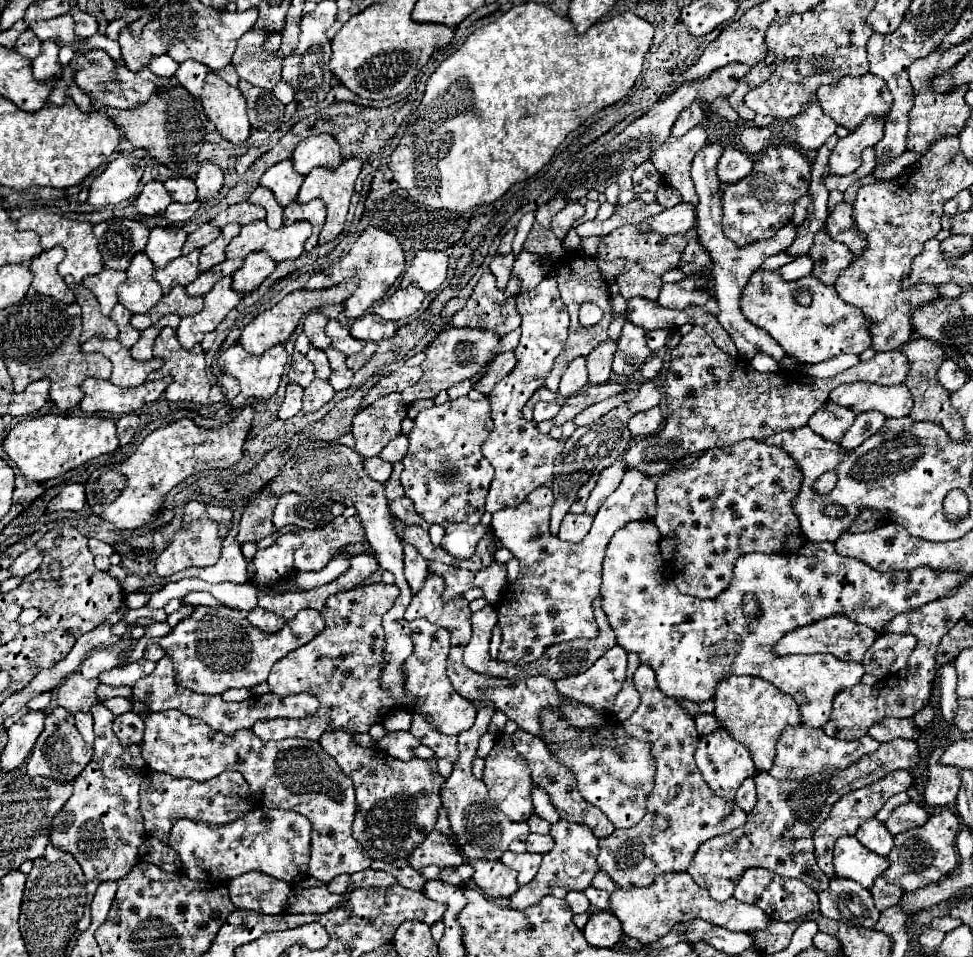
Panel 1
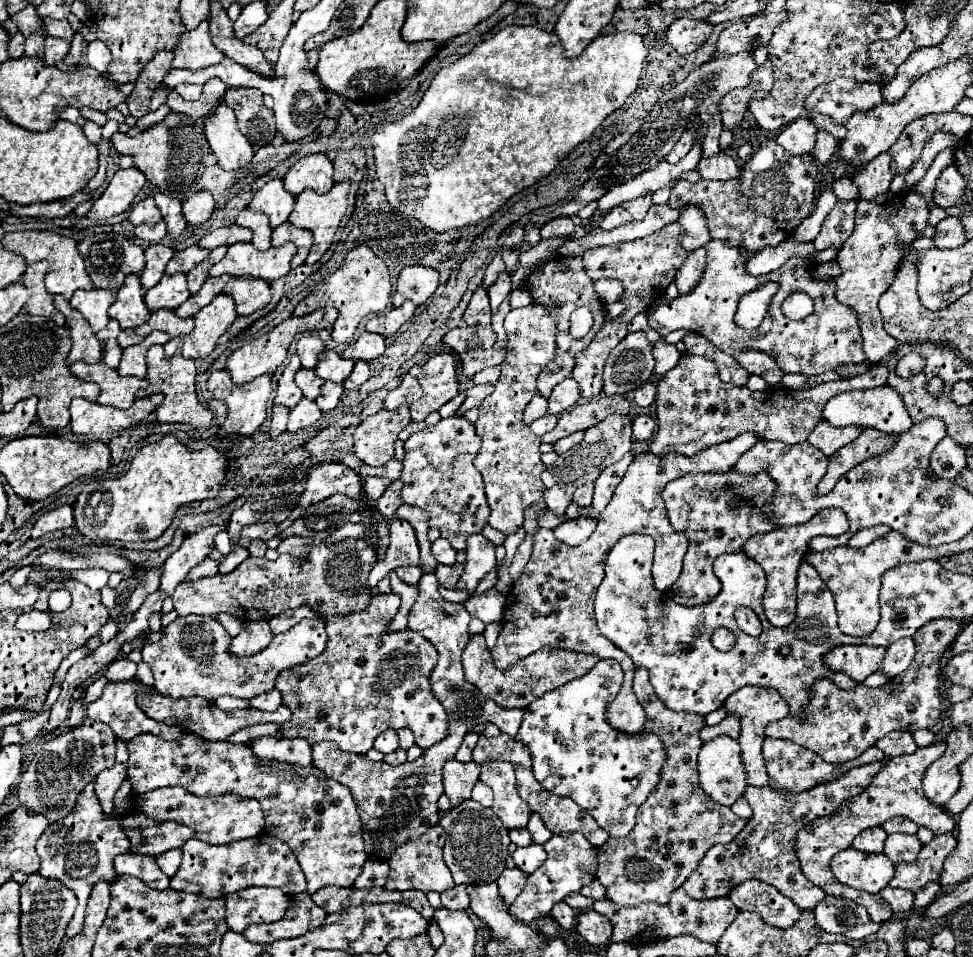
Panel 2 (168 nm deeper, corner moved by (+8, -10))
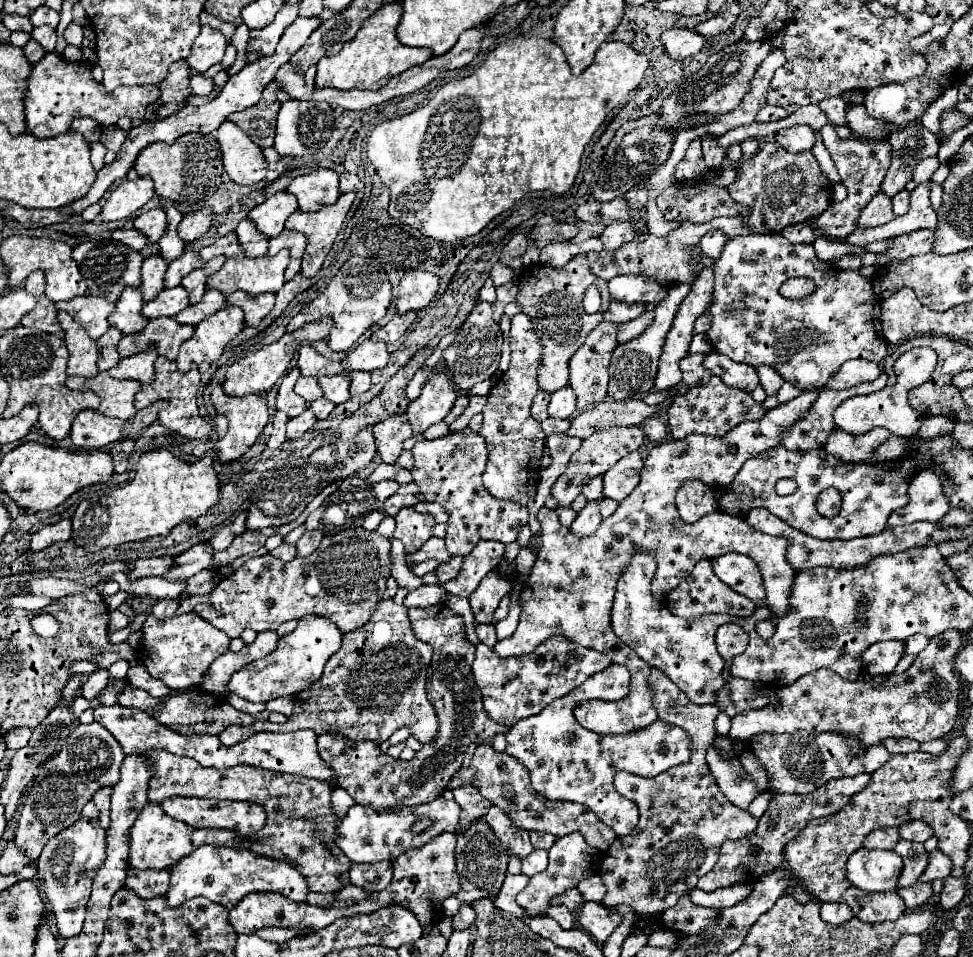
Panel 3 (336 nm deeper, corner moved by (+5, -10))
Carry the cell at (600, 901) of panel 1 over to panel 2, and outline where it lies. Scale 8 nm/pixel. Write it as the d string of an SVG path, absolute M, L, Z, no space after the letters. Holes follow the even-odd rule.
M569 894L567 898L565 898L565 902L573 908L573 910L577 910L577 912L583 912L583 910L589 910L591 906L593 906L593 900L589 900L589 898L585 898L583 894Z

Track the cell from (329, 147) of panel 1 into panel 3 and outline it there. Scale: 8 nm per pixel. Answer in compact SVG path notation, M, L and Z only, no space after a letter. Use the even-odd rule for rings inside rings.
M316 168L304 176L296 176L286 188L298 198L298 206L304 212L318 210L322 204L334 204L340 196L338 174L330 168Z

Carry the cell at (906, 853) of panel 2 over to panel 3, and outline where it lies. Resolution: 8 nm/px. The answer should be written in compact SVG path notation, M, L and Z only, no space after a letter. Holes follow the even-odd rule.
M900 840L894 848L894 852L904 860L904 868L898 880L898 886L912 886L918 876L924 872L928 866L928 852L920 842L910 842L910 840Z

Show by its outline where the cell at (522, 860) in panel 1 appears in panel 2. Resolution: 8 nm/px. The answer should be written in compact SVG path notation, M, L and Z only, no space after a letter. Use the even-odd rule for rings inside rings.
M519 868L501 872L497 886L499 886L499 894L507 906L511 906L515 902L515 898L521 894L521 890L525 888L525 882L527 882L527 876Z

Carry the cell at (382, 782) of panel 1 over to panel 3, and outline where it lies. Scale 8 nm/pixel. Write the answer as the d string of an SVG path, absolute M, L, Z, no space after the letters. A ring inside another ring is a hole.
M434 604L432 608L410 608L408 616L410 616L410 624L412 624L416 638L422 642L428 642L434 650L434 658L432 658L432 664L428 670L428 680L426 680L426 692L432 692L432 706L440 720L438 736L430 744L424 744L422 750L416 752L416 756L408 762L404 762L400 758L394 760L388 754L382 754L378 744L374 744L374 742L354 742L354 740L348 740L336 732L326 732L326 734L318 736L320 756L332 768L332 772L336 772L338 786L342 786L358 804L376 808L376 812L380 812L380 808L402 808L402 806L424 804L428 800L436 800L436 796L442 796L442 792L446 790L446 784L450 782L454 772L458 772L462 768L464 752L472 742L484 742L498 732L502 732L502 734L510 732L510 728L504 728L504 724L496 724L488 716L488 712L484 712L482 694L476 688L476 682L474 682L474 676L470 670L476 646L466 638L464 620L460 620L460 616L454 614L446 604Z

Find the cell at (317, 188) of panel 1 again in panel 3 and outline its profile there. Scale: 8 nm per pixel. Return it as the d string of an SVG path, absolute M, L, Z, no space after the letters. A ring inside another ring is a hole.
M344 192L336 200L336 204L324 206L316 212L296 210L294 214L288 216L286 228L308 236L308 246L306 246L306 252L302 258L304 276L314 276L320 270L326 254L330 252L330 248L342 228L342 222L346 218L354 198L356 198L354 192Z

